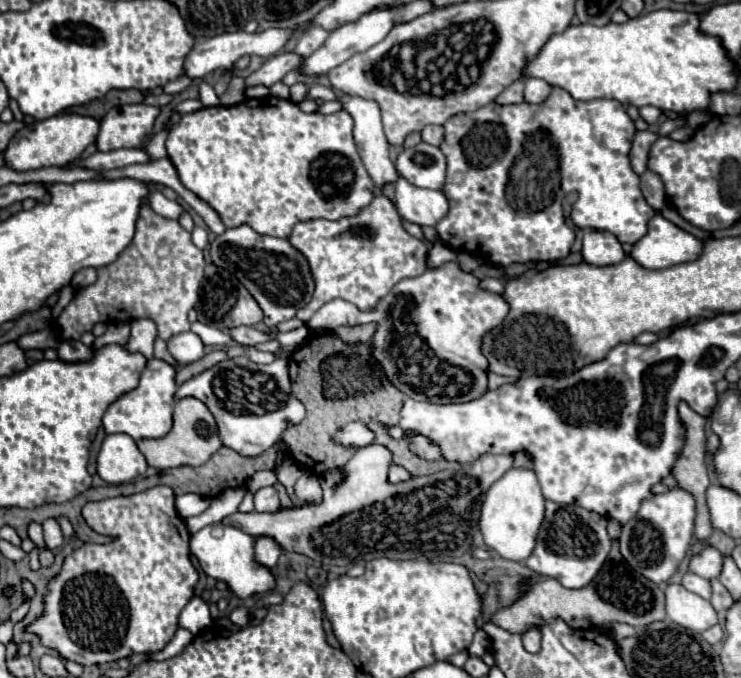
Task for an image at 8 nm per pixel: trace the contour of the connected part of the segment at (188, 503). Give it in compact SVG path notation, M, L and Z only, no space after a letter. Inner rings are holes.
M187 493L176 497L175 507L179 515L186 519L204 512L209 507L210 502L209 498Z

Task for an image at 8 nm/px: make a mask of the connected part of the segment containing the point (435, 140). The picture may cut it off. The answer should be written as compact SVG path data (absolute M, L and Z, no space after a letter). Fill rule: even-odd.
M427 125L423 131L421 131L421 139L429 145L439 145L441 139L443 139L443 127L441 125Z

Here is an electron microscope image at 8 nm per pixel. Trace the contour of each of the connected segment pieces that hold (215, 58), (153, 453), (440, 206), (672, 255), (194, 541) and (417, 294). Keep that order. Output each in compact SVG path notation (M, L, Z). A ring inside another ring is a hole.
M271 27L271 29L259 31L259 33L237 31L237 33L223 33L223 35L217 35L217 37L207 39L207 41L197 41L197 45L193 47L193 53L189 53L189 57L185 61L185 73L187 73L187 77L199 79L199 77L205 77L207 73L217 71L217 69L229 71L233 67L233 63L239 57L243 57L243 55L273 57L273 55L277 55L289 43L289 39L293 37L295 31L297 31L297 27L293 27L293 29L277 29L277 27Z
M185 397L175 403L173 409L173 427L165 437L159 439L141 439L137 441L139 451L145 455L147 463L155 469L173 469L173 467L183 467L183 465L203 465L219 447L221 439L217 433L217 423L215 417L209 413L207 405L193 399Z
M399 177L395 183L395 205L405 221L421 227L435 227L449 211L447 197L443 191L419 189Z
M659 213L649 221L649 231L633 243L631 257L645 269L667 269L679 263L693 261L701 253L703 243L681 231L677 225Z
M213 523L203 527L201 531L191 535L191 553L199 559L201 569L209 577L225 581L229 591L239 599L247 599L255 593L267 593L275 587L275 577L271 569L257 563L255 559L255 539L237 527L223 523Z
M455 261L445 263L437 269L427 269L419 277L411 277L399 281L373 309L361 311L357 305L349 301L329 301L325 303L309 321L309 327L337 329L337 327L355 327L375 323L377 331L371 339L371 355L379 363L381 371L389 379L393 387L415 401L429 403L465 403L481 397L487 391L487 361L481 357L481 337L489 329L497 327L509 311L505 299L497 293L483 291L479 287L479 279L471 273L459 269Z

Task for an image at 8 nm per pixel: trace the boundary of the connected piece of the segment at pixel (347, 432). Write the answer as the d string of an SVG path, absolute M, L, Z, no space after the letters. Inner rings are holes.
M349 423L341 431L337 431L335 441L341 443L341 445L367 447L373 441L373 433L365 425L361 425L361 423Z

